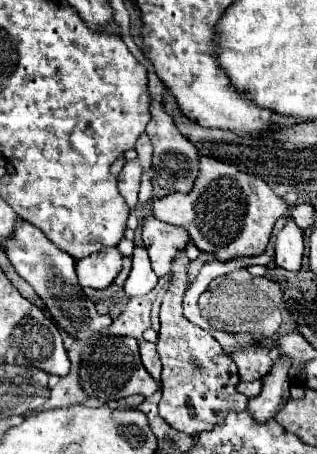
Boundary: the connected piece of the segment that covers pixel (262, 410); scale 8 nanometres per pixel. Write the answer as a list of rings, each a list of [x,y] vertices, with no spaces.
[[[288,360],[274,362],[274,368],[262,376],[262,392],[248,402],[248,412],[266,422],[274,418],[290,398],[290,378],[288,378]]]

